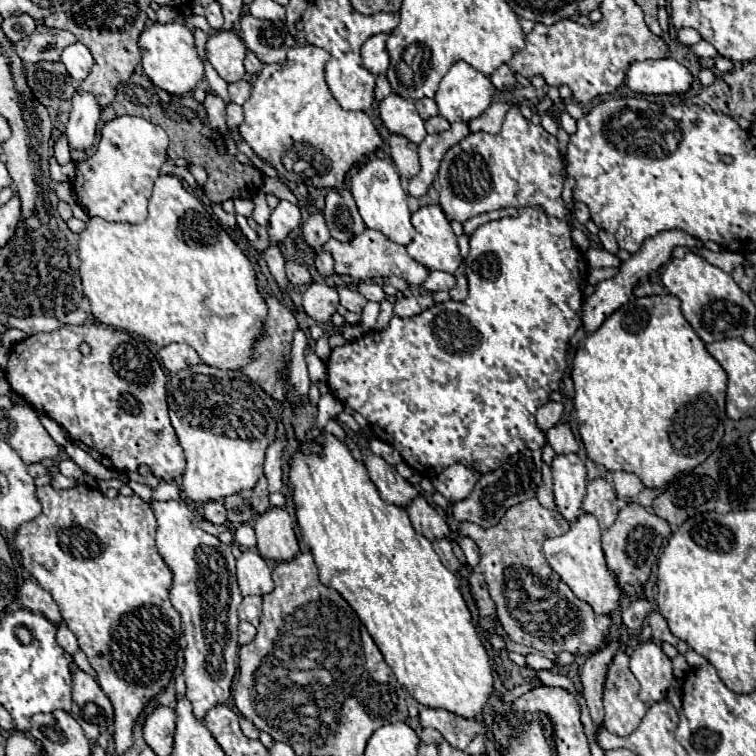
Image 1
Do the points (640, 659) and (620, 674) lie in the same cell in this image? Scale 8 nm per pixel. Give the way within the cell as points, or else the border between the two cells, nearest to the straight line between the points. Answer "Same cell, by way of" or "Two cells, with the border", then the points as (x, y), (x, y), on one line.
Two cells, with the border (630, 657), (631, 672), (633, 672), (640, 684), (639, 696), (643, 702), (649, 705)

